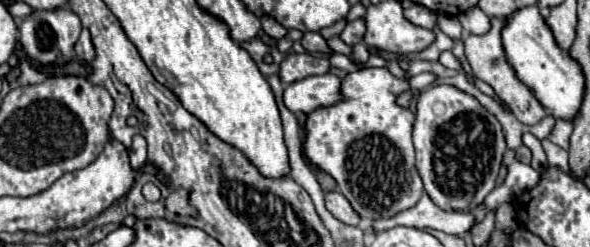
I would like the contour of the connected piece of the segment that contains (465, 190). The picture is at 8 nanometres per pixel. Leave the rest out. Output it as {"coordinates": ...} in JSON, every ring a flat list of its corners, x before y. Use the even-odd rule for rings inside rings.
{"coordinates":[[435,85,419,93,413,143,425,191,443,211,469,211,481,205,495,187,501,157,507,149,501,123,475,97,453,85],[461,137,465,145,457,145],[449,149,453,149,453,157,447,155]]}

